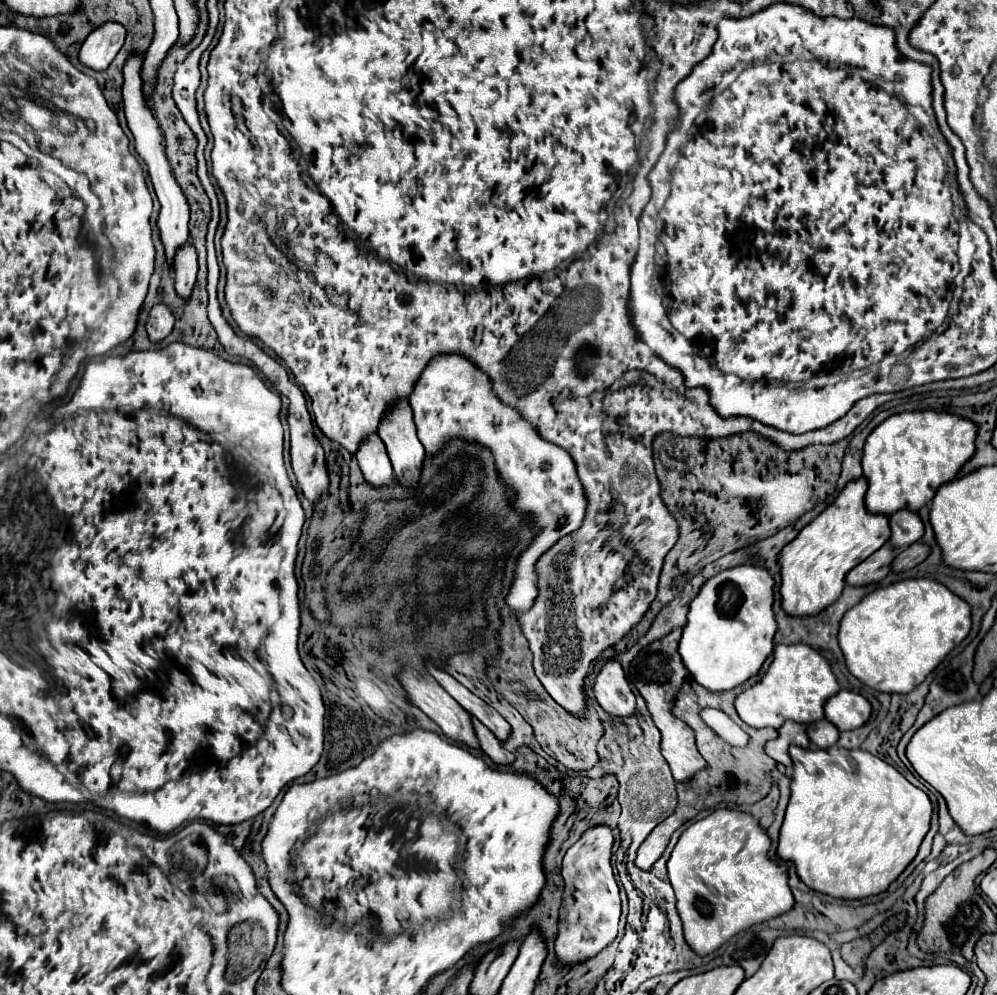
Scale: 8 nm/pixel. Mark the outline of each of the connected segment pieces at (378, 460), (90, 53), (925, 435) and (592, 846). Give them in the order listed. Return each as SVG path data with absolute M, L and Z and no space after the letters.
M378 435L366 437L362 447L358 447L356 459L368 483L372 485L390 485L392 483L392 465Z
M104 23L94 29L80 47L80 61L94 69L104 71L114 61L116 53L122 49L126 29L120 23Z
M912 411L912 413L898 413L888 417L868 435L864 445L862 469L864 469L864 477L868 479L868 491L866 491L868 511L896 513L900 509L910 509L910 511L922 509L926 503L932 501L938 487L952 481L962 469L962 465L974 455L976 435L978 435L978 425L974 425L974 421L966 421L966 417L958 417L950 413Z
M598 825L588 829L574 847L570 847L562 861L564 877L564 901L560 909L560 933L556 939L558 961L576 965L584 959L594 957L606 945L610 945L618 933L620 919L620 897L618 885L610 867L612 855L612 831L610 827Z

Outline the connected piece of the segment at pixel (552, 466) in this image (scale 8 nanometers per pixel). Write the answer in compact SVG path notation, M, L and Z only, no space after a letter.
M440 353L432 357L418 377L408 403L414 411L414 421L420 433L418 439L428 455L438 453L452 435L486 445L496 457L500 477L516 493L516 509L534 517L538 527L536 537L518 559L516 579L506 597L510 609L530 609L538 595L538 575L534 571L538 557L542 557L546 549L552 549L556 541L580 529L586 515L588 501L572 457L562 447L544 441L536 427L522 419L514 407L504 405L492 389L492 379L460 353Z

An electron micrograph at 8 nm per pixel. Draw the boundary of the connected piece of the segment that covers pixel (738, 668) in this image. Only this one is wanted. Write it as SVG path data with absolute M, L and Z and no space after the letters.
M740 565L726 569L704 583L698 597L690 605L688 623L680 639L680 655L692 677L710 691L728 691L754 677L768 655L774 651L774 635L778 623L774 619L774 579L768 569L758 565Z

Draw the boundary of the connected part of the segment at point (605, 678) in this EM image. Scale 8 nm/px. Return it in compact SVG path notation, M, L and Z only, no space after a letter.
M608 661L600 675L596 677L594 693L602 709L610 715L632 715L636 709L634 693L624 677L624 671L618 661Z

